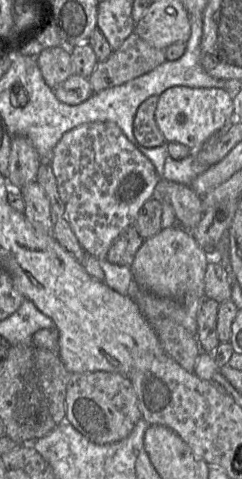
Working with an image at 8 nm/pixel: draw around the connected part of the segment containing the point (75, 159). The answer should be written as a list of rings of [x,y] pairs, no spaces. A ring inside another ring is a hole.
[[[109,121],[86,123],[64,133],[50,154],[50,166],[56,178],[58,192],[65,205],[66,216],[72,231],[86,253],[94,256],[97,259],[105,258],[105,255],[114,240],[126,228],[129,226],[134,226],[140,208],[147,200],[155,197],[155,187],[161,179],[161,177],[156,173],[155,167],[151,161],[127,139],[121,129],[115,123]]]

